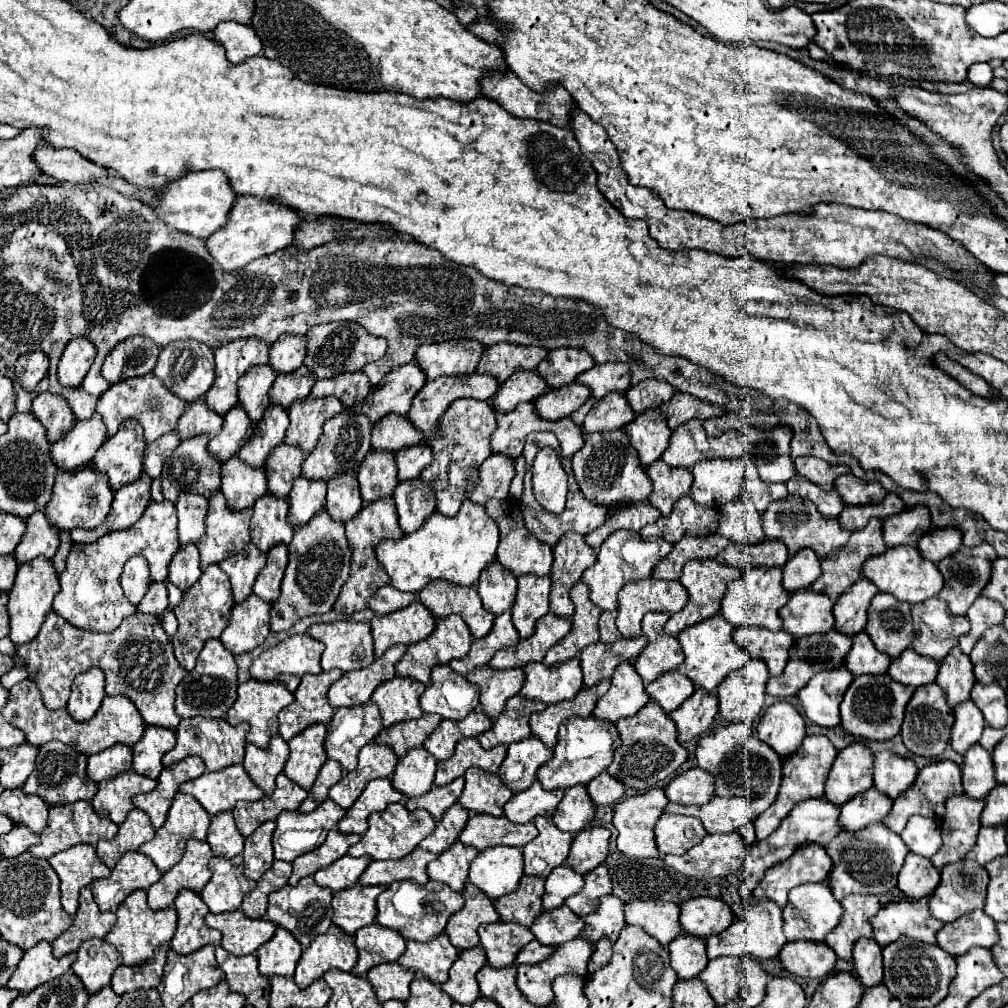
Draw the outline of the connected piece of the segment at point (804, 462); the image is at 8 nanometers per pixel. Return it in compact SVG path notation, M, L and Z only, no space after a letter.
M797 457L795 459L795 469L801 477L811 479L815 485L823 487L823 491L831 491L833 483L839 475L847 473L845 465L831 465L825 459L819 457Z

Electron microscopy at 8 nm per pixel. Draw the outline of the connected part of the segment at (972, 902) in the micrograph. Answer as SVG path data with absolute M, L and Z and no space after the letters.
M963 859L959 863L949 863L947 867L943 867L941 871L941 881L939 881L939 887L933 891L933 895L929 897L929 909L931 909L931 915L943 923L949 923L949 921L955 921L959 919L961 915L973 911L973 909L981 909L985 905L985 889L987 889L987 883L989 883L989 877L987 877L987 871L977 865L975 861L969 861L969 859Z

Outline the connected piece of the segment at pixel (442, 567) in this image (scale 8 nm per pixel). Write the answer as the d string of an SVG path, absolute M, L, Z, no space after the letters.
M465 499L455 517L433 513L417 531L403 535L397 541L381 541L375 547L375 555L389 575L391 587L407 593L417 593L435 579L443 579L455 585L475 585L479 573L495 559L497 543L499 529L495 521L485 513L485 507Z

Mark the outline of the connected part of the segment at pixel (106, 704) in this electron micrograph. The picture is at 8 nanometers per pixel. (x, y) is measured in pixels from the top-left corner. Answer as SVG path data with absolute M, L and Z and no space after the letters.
M25 679L21 683L17 683L15 687L11 687L9 691L9 701L3 707L3 717L19 727L25 737L27 743L41 747L43 743L49 743L53 739L65 743L65 745L73 745L75 749L79 749L85 755L95 755L115 743L123 743L123 745L135 745L139 741L139 737L145 731L145 723L143 717L139 715L139 711L135 709L135 705L131 703L131 699L127 699L125 695L117 695L117 697L105 697L99 711L93 715L93 719L85 721L85 723L77 723L67 709L57 709L57 711L49 711L43 705L43 697L39 695L39 689L35 687L35 683L31 679Z

